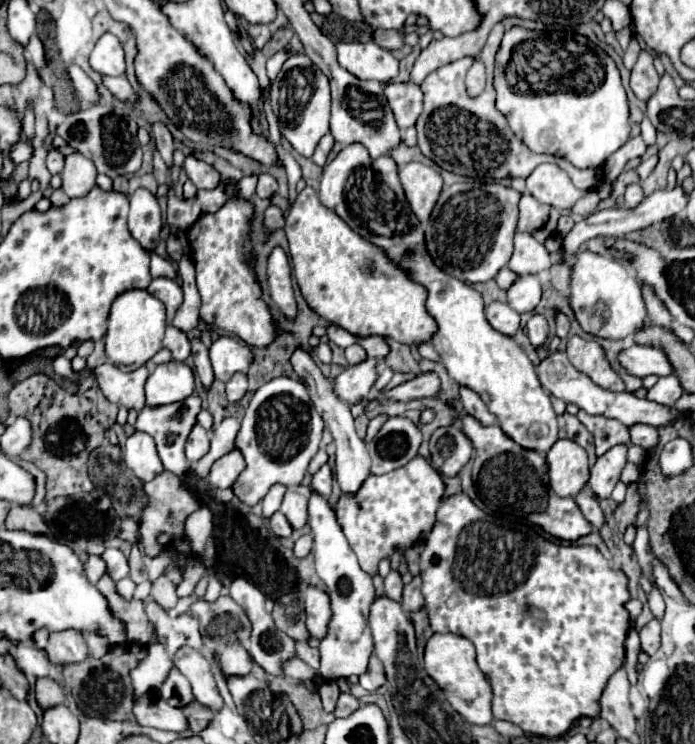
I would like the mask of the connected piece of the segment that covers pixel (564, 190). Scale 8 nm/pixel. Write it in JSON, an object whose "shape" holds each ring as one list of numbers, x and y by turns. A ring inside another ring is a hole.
{"shape":[[540,164,526,178,526,190,542,204,554,206,558,210,570,210,578,198,588,194,574,188,568,174,556,164]]}

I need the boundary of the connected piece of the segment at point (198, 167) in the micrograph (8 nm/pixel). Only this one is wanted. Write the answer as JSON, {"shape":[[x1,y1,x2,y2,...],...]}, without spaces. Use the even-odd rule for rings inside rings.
{"shape":[[188,156,188,158,186,158,184,170,186,170,188,178,196,184,196,188,214,190,214,188,218,188,220,182,222,182,222,180,220,180,220,172,218,172,214,166,210,166,210,164,206,164,206,162,194,158,194,156]]}

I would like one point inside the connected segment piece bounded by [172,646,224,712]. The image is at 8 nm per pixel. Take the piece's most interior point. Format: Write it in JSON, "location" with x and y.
{"location":[193,664]}

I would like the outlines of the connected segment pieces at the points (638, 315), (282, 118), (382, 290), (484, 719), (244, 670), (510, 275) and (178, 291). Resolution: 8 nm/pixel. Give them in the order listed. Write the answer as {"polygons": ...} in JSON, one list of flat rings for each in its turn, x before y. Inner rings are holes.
{"polygons":[[[588,250,578,252,578,262,572,270,570,284,570,304,574,308,576,320,582,330,610,340,622,340,630,334,642,330,648,322,646,304,642,298,642,286,636,280,636,274,626,264,616,262,614,258,592,254]],[[292,54,284,62,282,70,278,72,272,84,272,110,278,116,280,132,286,136,286,140,294,146,296,152,310,158,320,138,328,132,328,120,331,116,331,89,328,78,306,54]],[[306,186,284,224,290,242,294,276,308,306,328,322,360,336,392,336,402,344,428,342,436,332,434,318,426,312,426,290,396,268,386,254,358,236,332,210,324,208,314,188]],[[434,634,426,642,424,668,428,676,444,690,450,706,470,724,490,724,492,718,492,688,476,662,474,644,458,634]],[[230,642,222,650,220,666,224,676,244,676,244,674,250,674,252,670,252,658,238,642]],[[502,268,502,270,496,274,496,282,498,282,498,286,500,286,502,290,508,290,516,278,518,278,518,276,516,276,510,268]],[[154,278,146,290,152,296,156,296,158,300,164,302,164,306,166,306,166,322,172,322,176,310,182,304,182,288,180,288,180,284,176,280,170,280,170,278]]]}

